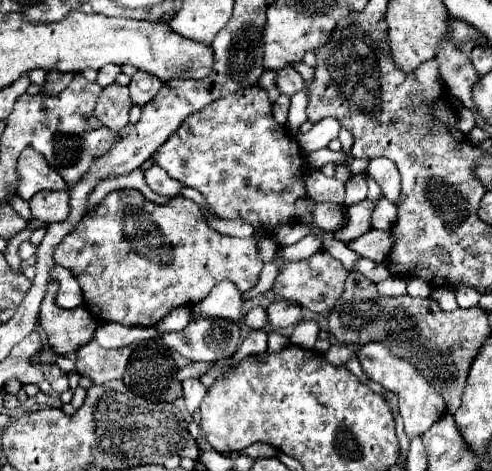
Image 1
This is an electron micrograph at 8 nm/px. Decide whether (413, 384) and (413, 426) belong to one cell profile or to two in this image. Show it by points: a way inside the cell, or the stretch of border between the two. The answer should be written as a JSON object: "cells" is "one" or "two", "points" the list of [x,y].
{"cells":"one","points":[[417,403]]}

